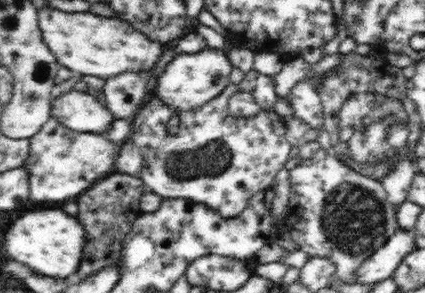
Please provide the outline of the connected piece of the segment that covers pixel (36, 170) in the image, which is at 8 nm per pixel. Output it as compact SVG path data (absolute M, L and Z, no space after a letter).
M52 116L37 135L28 140L29 156L23 167L29 173L30 202L65 202L77 198L98 180L111 175L121 145L105 139L102 134L75 132Z

